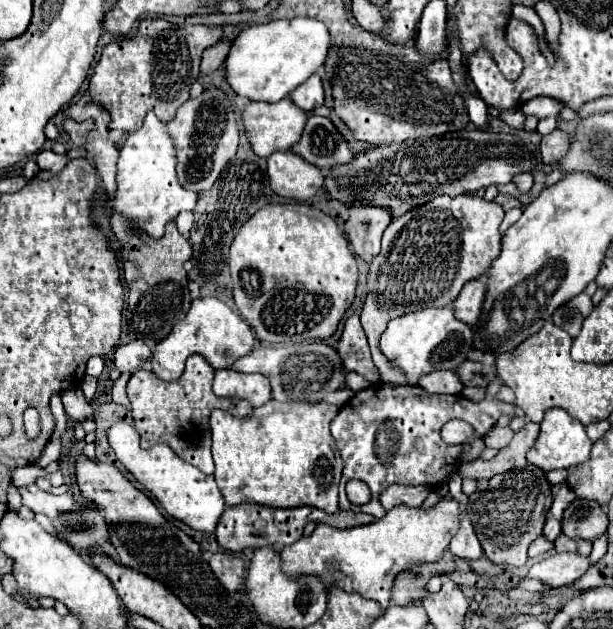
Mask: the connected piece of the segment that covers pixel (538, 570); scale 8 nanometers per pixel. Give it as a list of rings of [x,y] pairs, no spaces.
[[[556,553],[528,571],[528,577],[542,579],[550,587],[564,587],[574,583],[590,567],[590,559],[576,553]]]

